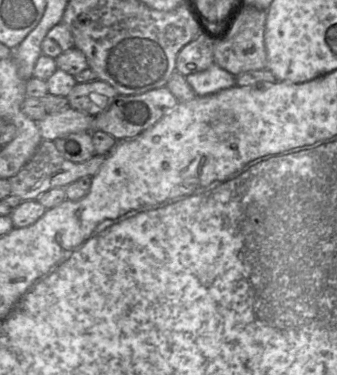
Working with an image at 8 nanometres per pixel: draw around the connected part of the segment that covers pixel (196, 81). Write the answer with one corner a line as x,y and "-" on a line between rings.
212,64
204,71
190,74
185,79
196,93
196,96
200,97
236,86
235,76
221,69
216,64

